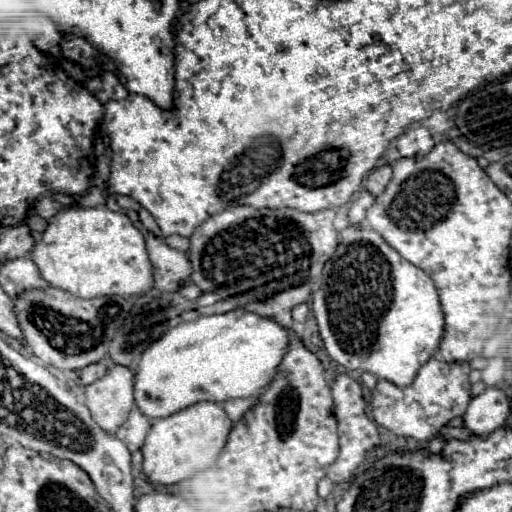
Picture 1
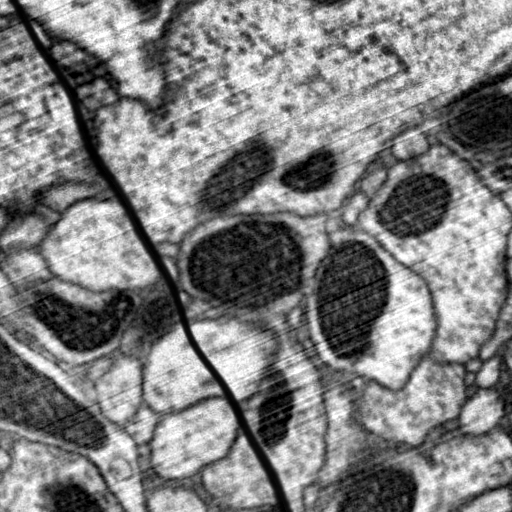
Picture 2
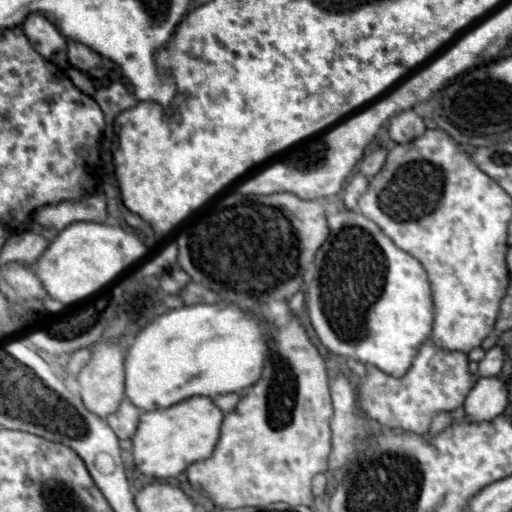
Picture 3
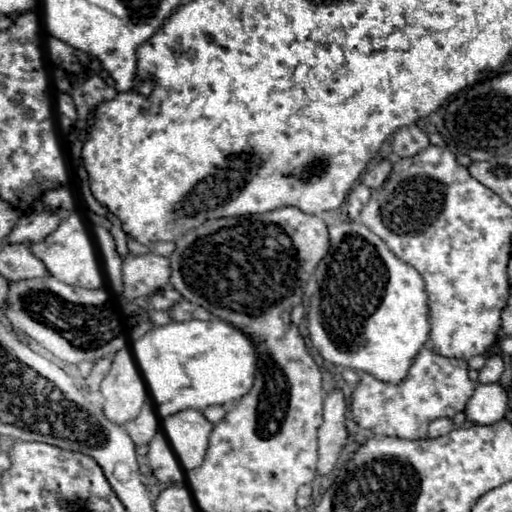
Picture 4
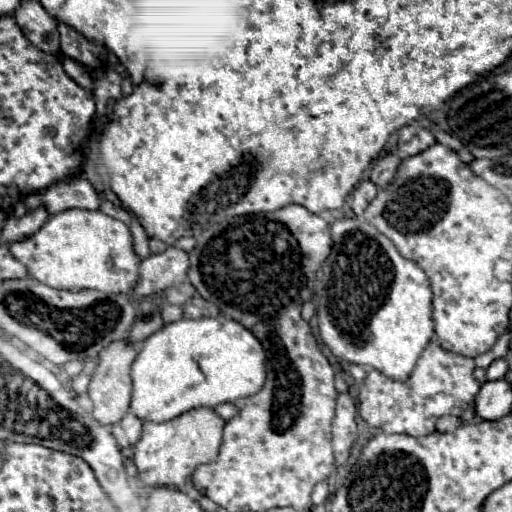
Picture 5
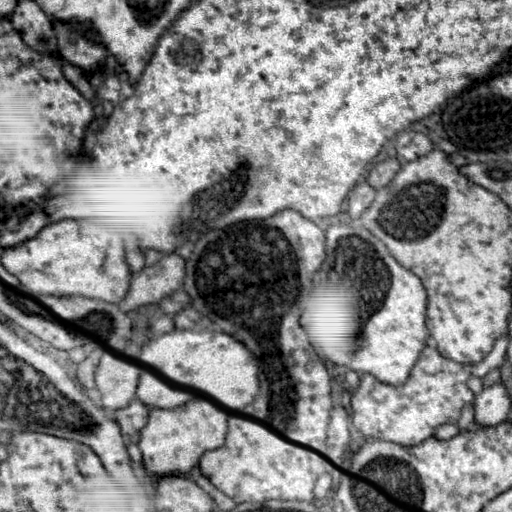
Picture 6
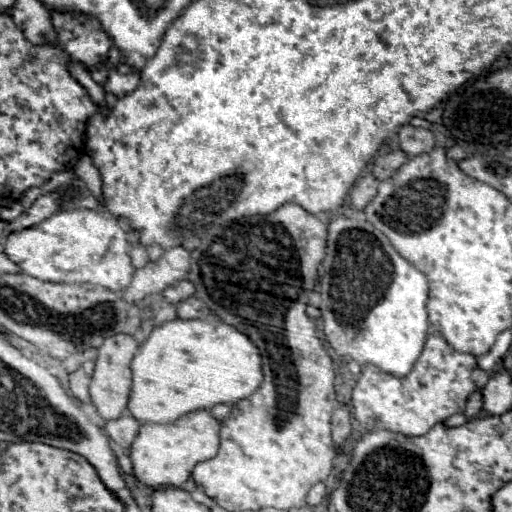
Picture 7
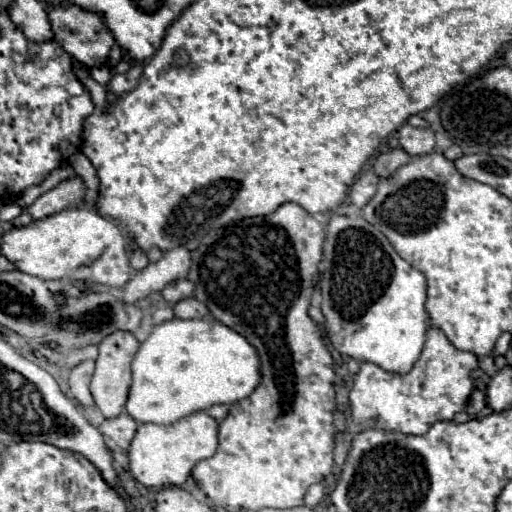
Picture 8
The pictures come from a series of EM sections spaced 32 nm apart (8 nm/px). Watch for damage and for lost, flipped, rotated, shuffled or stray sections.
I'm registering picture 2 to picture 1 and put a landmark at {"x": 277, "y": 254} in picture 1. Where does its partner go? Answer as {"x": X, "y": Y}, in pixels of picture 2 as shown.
{"x": 269, "y": 258}

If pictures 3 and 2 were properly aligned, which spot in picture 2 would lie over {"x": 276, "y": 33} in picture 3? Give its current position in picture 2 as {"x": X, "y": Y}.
{"x": 268, "y": 27}

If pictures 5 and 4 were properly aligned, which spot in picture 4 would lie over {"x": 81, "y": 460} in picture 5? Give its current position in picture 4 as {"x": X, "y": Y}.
{"x": 91, "y": 457}

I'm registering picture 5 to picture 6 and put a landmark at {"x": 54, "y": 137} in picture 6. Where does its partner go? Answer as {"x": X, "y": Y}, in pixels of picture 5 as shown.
{"x": 58, "y": 130}

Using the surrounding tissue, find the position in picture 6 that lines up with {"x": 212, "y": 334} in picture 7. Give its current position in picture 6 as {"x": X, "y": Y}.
{"x": 205, "y": 346}

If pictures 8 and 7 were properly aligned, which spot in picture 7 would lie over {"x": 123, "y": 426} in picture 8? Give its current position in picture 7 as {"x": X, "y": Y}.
{"x": 123, "y": 426}

